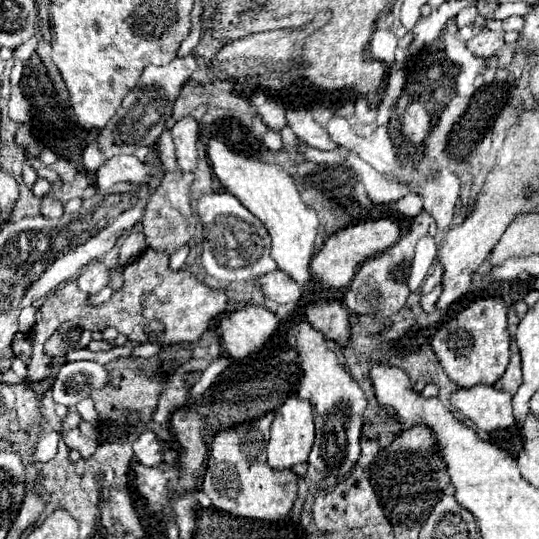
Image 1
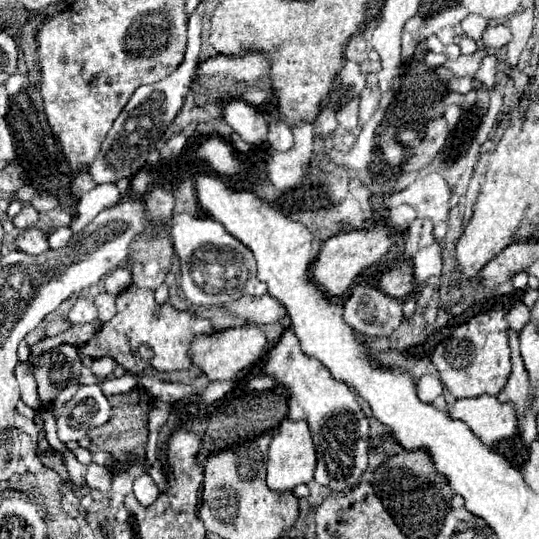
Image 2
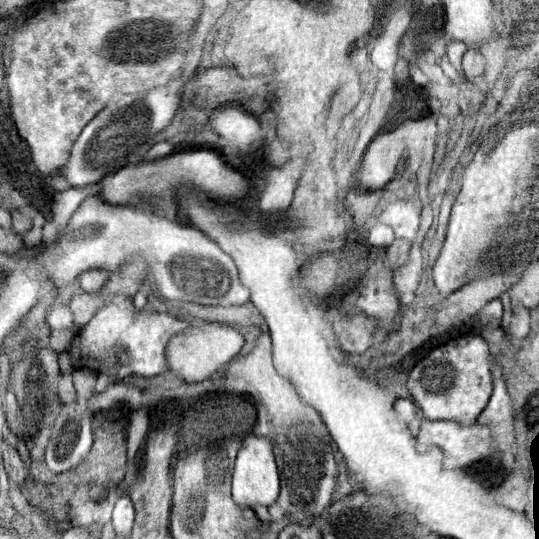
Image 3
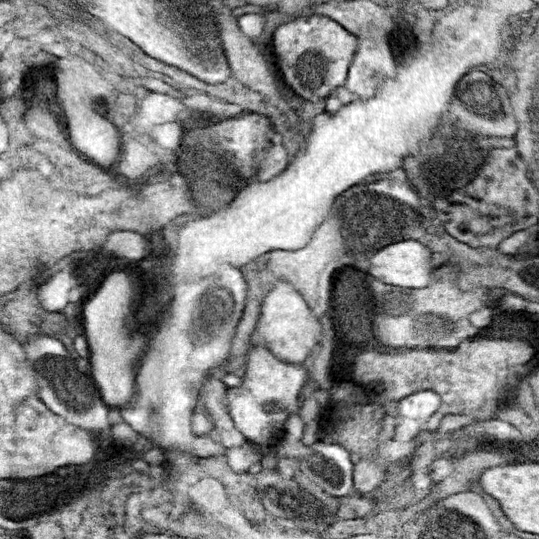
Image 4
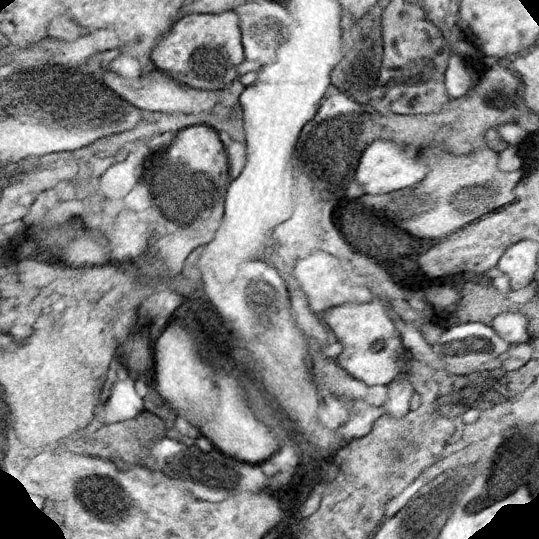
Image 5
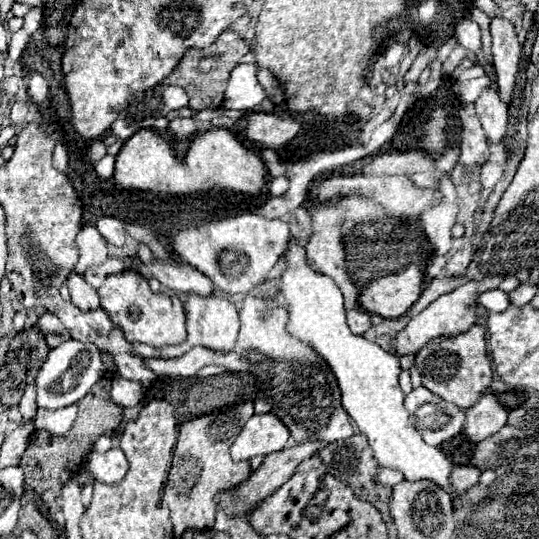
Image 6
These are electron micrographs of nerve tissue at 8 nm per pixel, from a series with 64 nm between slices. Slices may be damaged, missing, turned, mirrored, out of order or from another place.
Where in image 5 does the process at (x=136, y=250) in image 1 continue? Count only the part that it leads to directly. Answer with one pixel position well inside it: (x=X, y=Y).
(x=335, y=411)

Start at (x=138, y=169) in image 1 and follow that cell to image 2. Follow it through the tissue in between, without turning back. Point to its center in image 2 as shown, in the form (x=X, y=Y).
(x=104, y=196)

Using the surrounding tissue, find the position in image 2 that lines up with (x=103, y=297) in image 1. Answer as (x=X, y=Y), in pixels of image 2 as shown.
(x=95, y=326)

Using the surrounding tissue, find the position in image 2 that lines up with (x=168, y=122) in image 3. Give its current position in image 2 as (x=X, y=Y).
(x=181, y=112)

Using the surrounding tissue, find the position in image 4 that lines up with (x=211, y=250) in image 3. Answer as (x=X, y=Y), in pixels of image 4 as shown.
(x=182, y=304)

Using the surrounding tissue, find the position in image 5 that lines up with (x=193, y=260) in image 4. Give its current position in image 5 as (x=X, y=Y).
(x=220, y=278)

